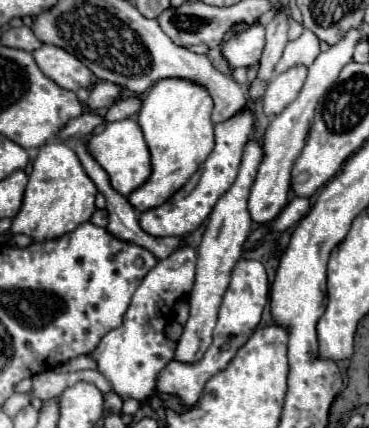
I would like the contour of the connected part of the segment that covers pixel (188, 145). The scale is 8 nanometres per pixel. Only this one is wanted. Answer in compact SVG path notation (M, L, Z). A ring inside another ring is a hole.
M161 79L143 97L137 123L151 153L151 175L127 197L137 211L143 213L145 209L155 209L169 201L213 151L215 137L211 111L213 101L209 93L185 79Z

